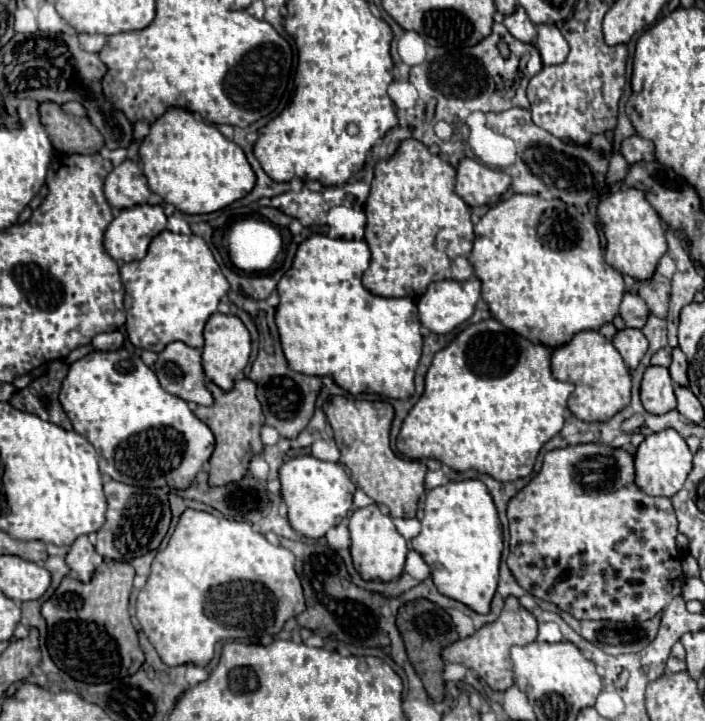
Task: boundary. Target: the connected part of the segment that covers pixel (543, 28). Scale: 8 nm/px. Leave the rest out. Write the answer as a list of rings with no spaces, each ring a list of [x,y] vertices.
[[[540,25],[538,27],[538,37],[536,37],[536,45],[538,45],[538,51],[540,51],[540,57],[542,57],[542,63],[544,65],[560,65],[566,61],[568,57],[568,43],[566,39],[562,37],[560,29],[556,25]]]

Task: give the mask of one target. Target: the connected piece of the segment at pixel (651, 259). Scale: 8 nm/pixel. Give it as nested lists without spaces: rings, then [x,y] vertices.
[[[620,189],[616,193],[610,193],[606,199],[602,199],[596,207],[596,213],[600,217],[600,223],[604,227],[606,237],[606,261],[618,269],[620,273],[626,273],[634,279],[650,279],[660,257],[666,253],[666,235],[662,227],[662,219],[652,205],[648,205],[648,199],[640,189]]]

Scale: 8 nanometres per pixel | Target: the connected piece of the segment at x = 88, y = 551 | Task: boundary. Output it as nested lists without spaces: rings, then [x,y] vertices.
[[[86,535],[78,537],[74,541],[74,545],[70,547],[70,553],[66,555],[66,563],[68,567],[76,573],[76,577],[84,583],[88,583],[92,579],[94,573],[94,565],[92,565],[92,555],[94,555],[94,545],[90,543],[90,539]]]

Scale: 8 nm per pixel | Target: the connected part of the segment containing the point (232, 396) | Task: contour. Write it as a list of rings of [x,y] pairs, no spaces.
[[[240,379],[234,383],[234,389],[222,391],[212,381],[206,383],[210,393],[214,395],[212,407],[198,407],[196,417],[204,421],[214,437],[216,437],[216,449],[210,457],[210,485],[226,485],[232,481],[240,481],[248,473],[248,463],[254,455],[262,453],[264,445],[260,441],[260,429],[262,429],[262,405],[256,399],[256,383],[250,379]]]

